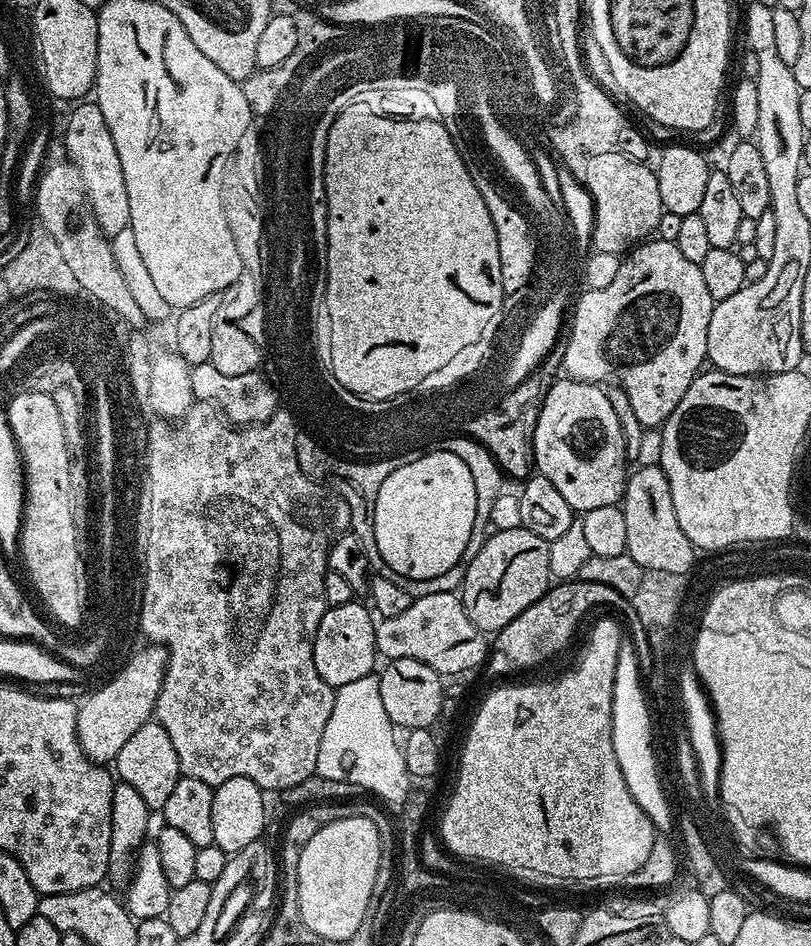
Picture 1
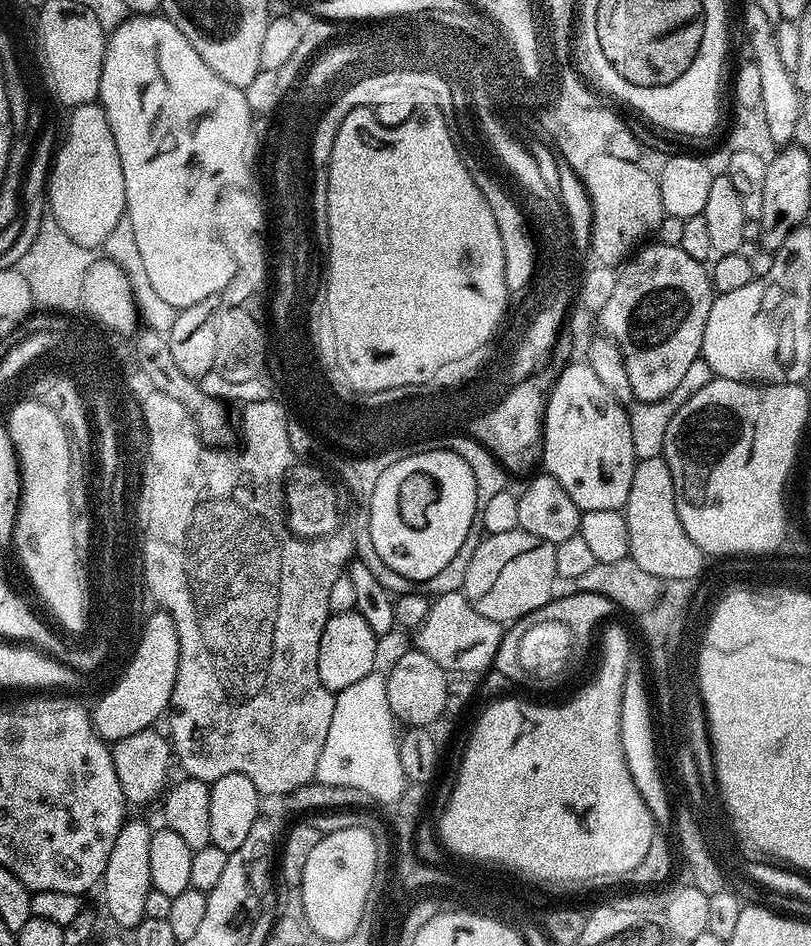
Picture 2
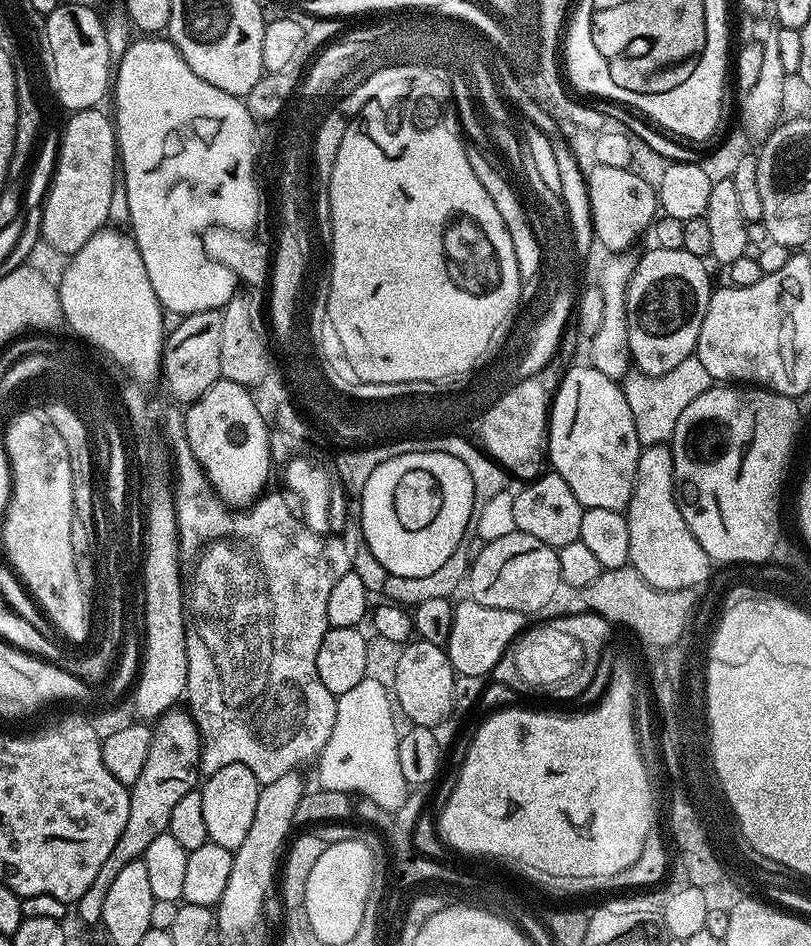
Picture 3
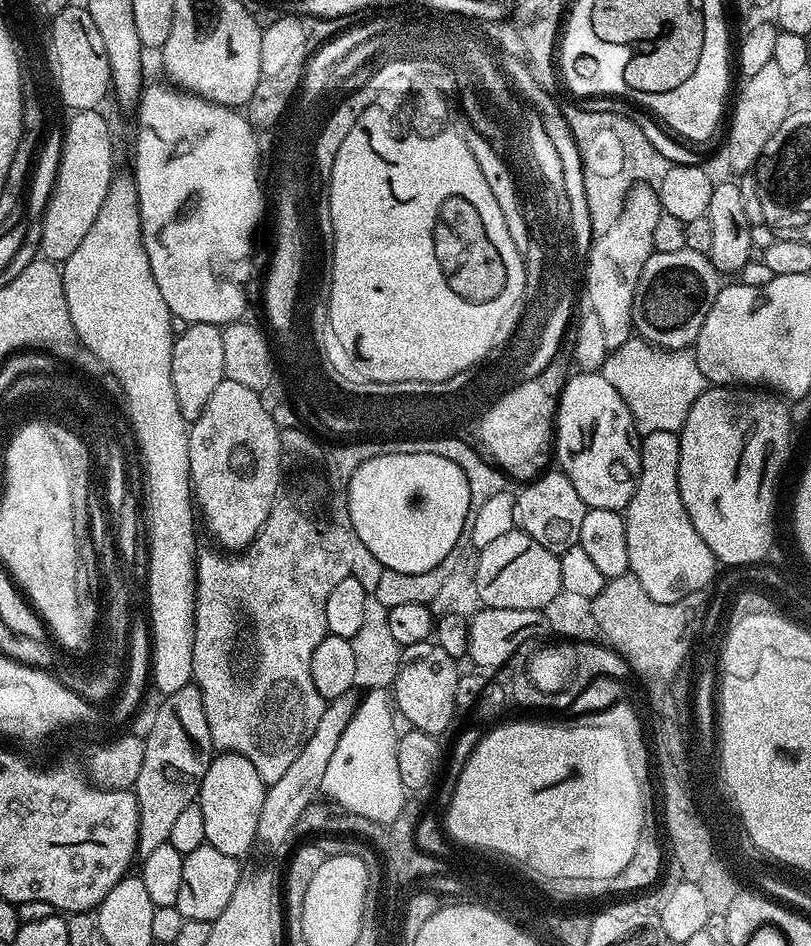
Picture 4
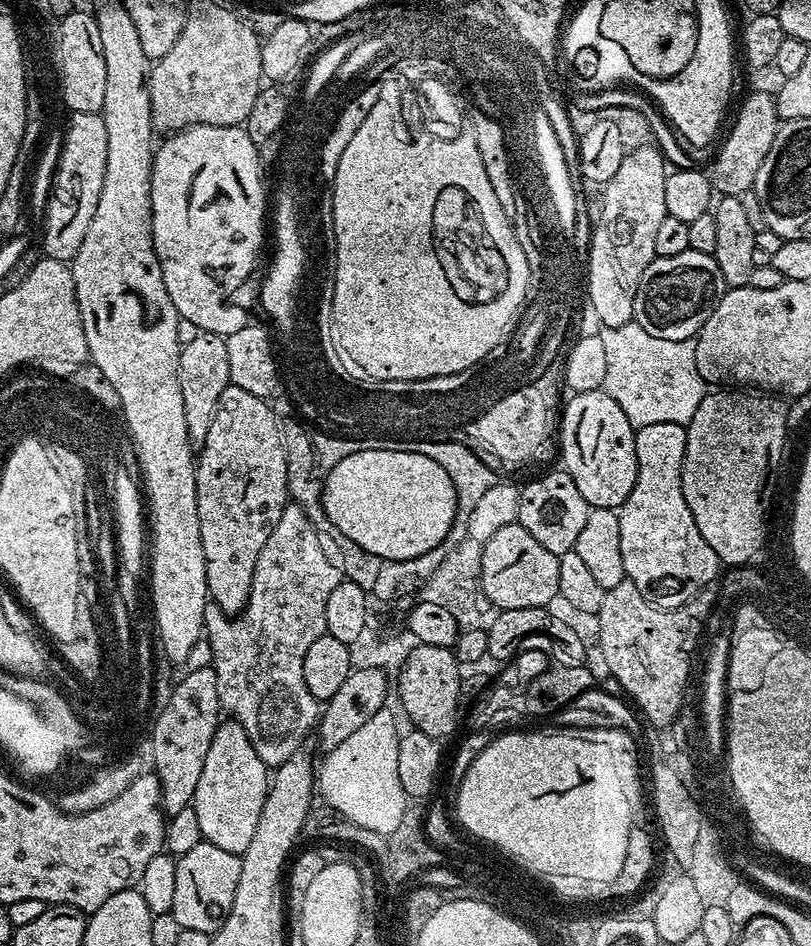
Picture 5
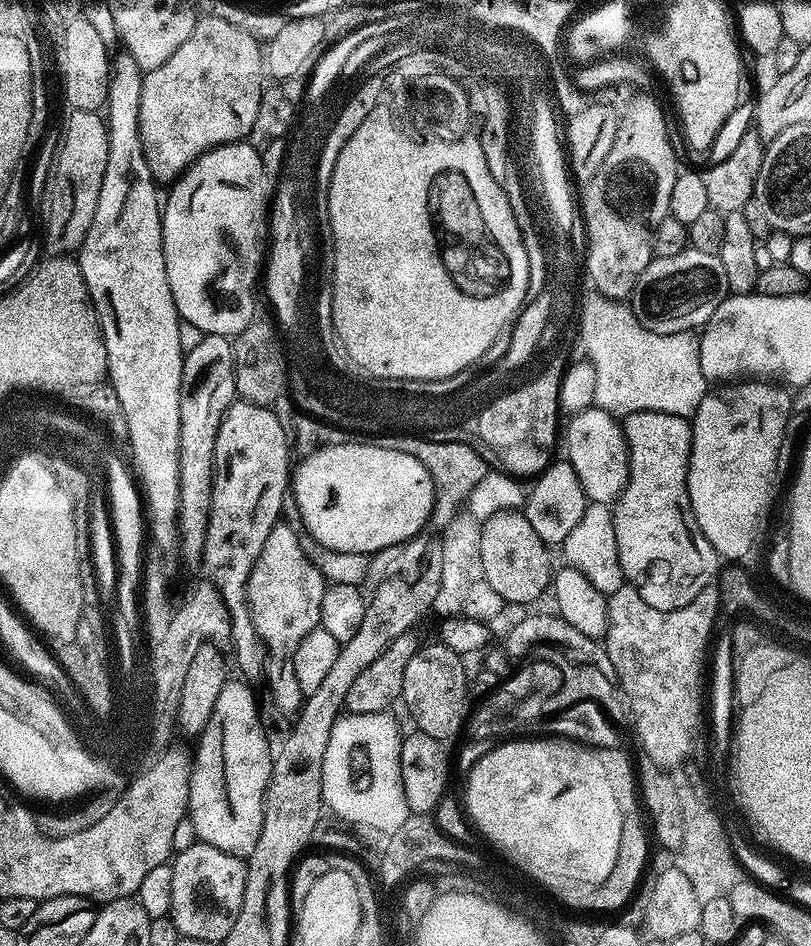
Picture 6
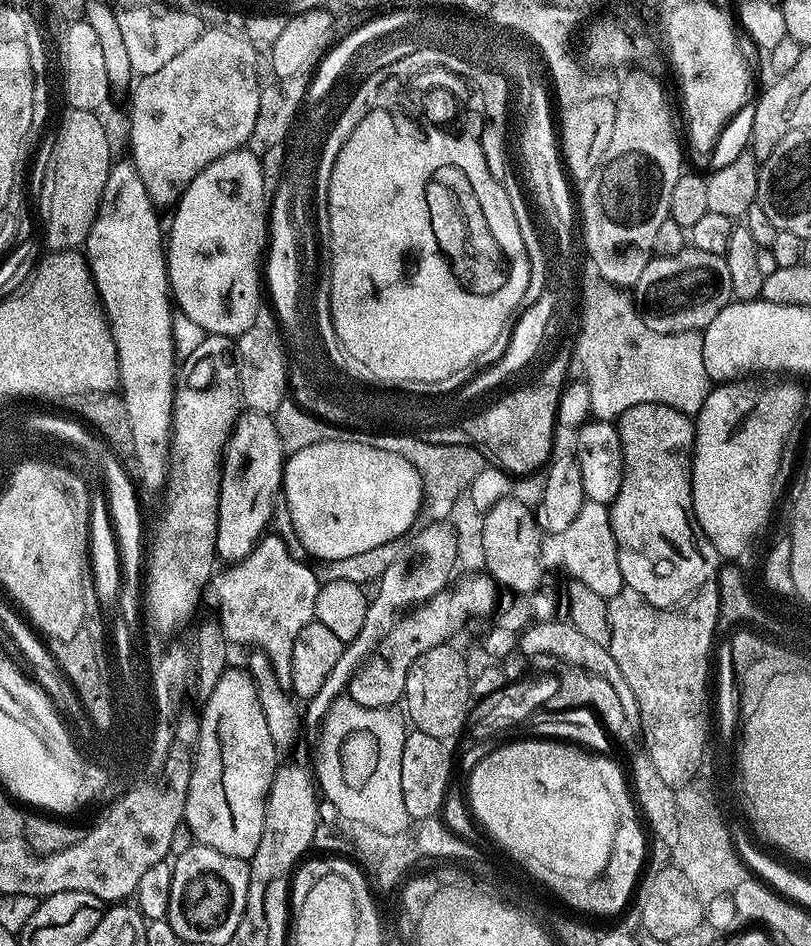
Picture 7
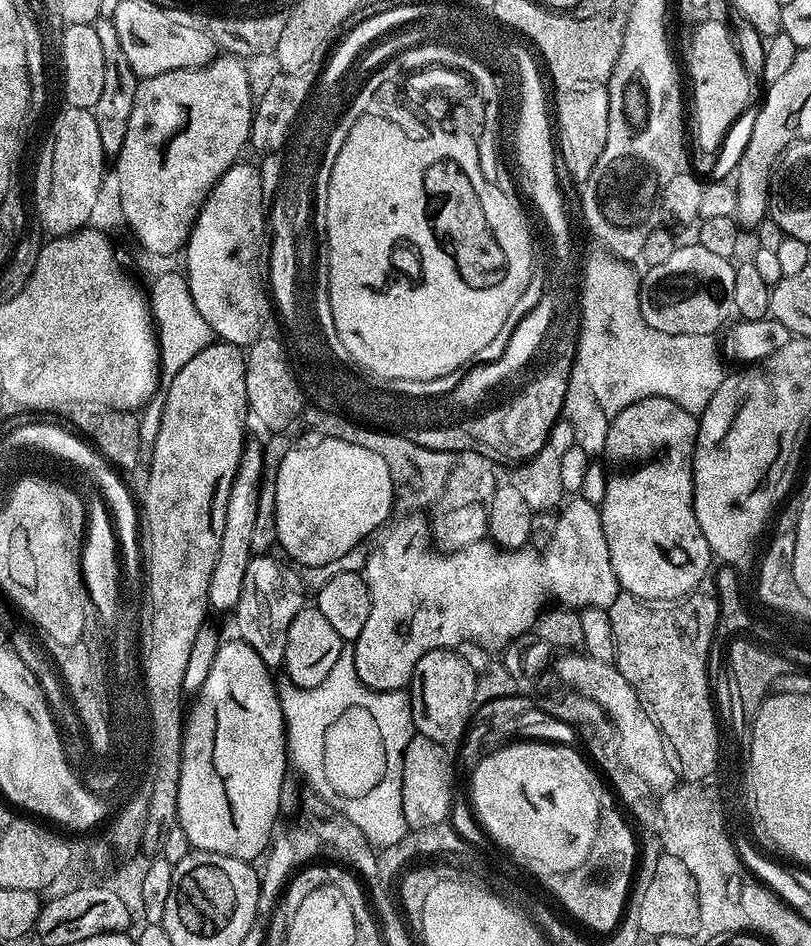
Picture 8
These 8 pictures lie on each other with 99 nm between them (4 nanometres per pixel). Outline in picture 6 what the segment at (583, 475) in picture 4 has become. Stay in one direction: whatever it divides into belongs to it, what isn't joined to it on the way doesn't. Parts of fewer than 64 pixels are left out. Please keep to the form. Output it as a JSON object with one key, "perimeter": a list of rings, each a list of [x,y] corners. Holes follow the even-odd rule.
{"perimeter":[[[584,406],[568,424],[562,444],[568,447],[566,458],[582,482],[585,497],[593,504],[611,505],[619,500],[628,481],[628,443],[624,440],[621,421],[611,412],[603,412],[595,406]]]}

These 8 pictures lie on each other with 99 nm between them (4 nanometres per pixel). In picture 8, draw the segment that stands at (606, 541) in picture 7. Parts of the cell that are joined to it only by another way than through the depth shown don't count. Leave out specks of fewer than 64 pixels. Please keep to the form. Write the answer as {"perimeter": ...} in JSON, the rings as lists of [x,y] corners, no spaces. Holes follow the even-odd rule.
{"perimeter":[[[583,498],[569,500],[563,505],[564,513],[556,524],[556,541],[544,556],[548,563],[548,580],[553,584],[552,592],[560,599],[557,601],[561,605],[570,609],[606,610],[622,589],[616,582],[614,566],[610,562],[610,550],[606,546],[599,507]]]}

